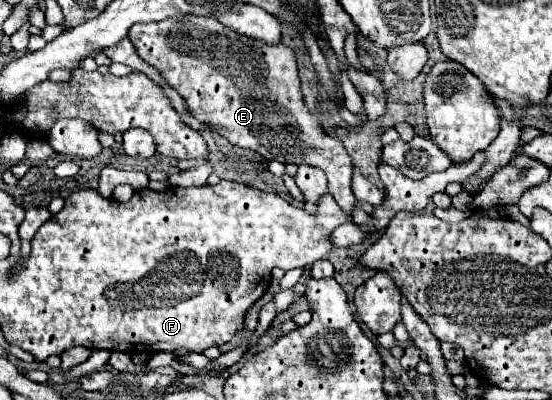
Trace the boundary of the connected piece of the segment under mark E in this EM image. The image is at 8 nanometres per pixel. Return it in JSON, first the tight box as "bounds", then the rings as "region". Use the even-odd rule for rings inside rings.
{"bounds":[128,17,356,219],"region":[[[172,17],[160,23],[138,23],[128,33],[130,41],[134,43],[138,55],[154,65],[162,77],[186,99],[188,107],[192,109],[194,117],[202,123],[210,123],[216,131],[228,139],[236,147],[252,149],[260,153],[266,161],[278,159],[282,163],[308,163],[320,167],[328,177],[328,191],[336,199],[338,207],[352,219],[352,211],[356,209],[356,199],[350,187],[352,181],[352,163],[338,139],[328,137],[318,119],[312,117],[302,101],[300,93],[300,79],[296,69],[296,55],[286,45],[268,45],[258,43],[246,35],[232,31],[230,27],[222,25],[218,19],[212,17]]]}

